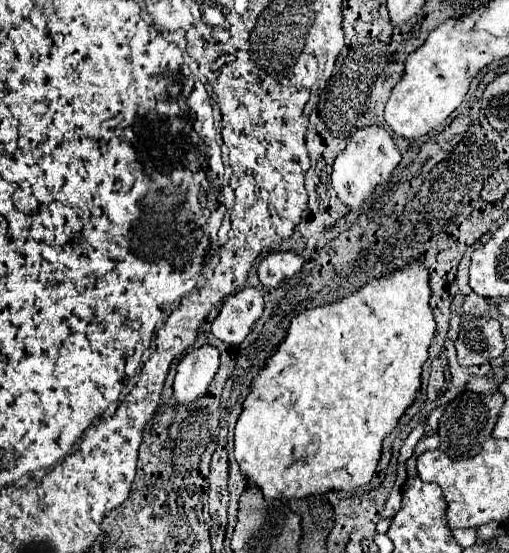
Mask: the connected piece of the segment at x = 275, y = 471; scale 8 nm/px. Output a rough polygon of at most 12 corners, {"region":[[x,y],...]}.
{"region":[[420,264],[298,314],[234,456],[266,500],[356,490],[416,400]]}

